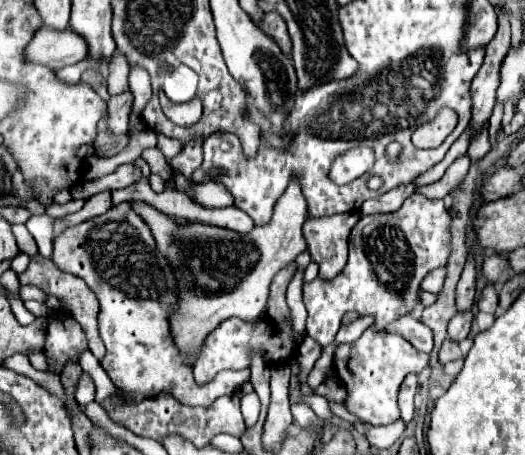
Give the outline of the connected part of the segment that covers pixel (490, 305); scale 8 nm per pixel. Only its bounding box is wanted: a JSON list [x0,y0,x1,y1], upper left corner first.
[477,286,497,314]

